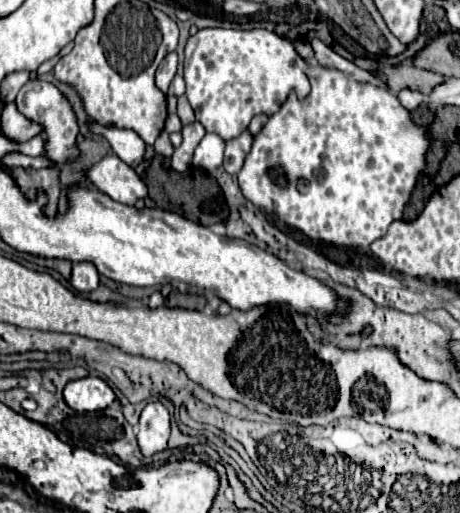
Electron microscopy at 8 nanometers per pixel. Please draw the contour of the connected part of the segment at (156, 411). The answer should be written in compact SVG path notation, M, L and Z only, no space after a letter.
M155 401L145 405L137 429L137 443L145 457L151 457L167 449L169 425L171 425L171 415L163 403Z

